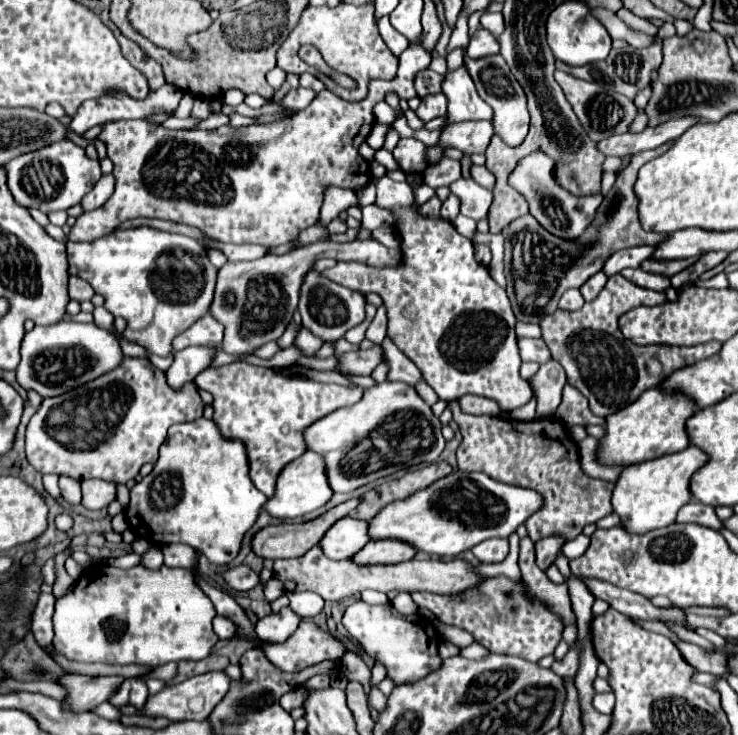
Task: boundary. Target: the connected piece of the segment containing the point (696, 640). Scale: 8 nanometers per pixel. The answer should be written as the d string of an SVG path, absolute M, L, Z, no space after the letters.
M664 622L664 624L673 631L682 641L691 642L707 650L715 650L715 647L701 635L697 634L696 631L688 631L684 627L676 625L671 622Z

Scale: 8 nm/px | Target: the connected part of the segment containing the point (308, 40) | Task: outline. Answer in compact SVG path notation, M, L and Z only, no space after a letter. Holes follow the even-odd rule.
M339 4L337 8L313 8L313 6L307 6L303 10L303 14L301 14L299 24L291 30L287 40L281 44L281 48L277 52L277 66L281 70L293 72L293 74L311 72L313 76L323 80L327 84L327 88L331 92L335 92L337 96L341 96L345 100L351 100L351 102L363 100L365 94L367 94L367 84L369 84L371 78L393 80L395 72L397 72L395 56L389 52L383 38L379 36L373 12L375 12L373 6L359 6L359 8L349 8L349 4ZM305 44L315 46L321 52L323 60L329 64L329 68L333 68L339 74L345 74L345 76L353 78L355 88L337 86L333 78L329 78L327 74L319 72L317 68L305 64L297 54L299 48L305 46Z

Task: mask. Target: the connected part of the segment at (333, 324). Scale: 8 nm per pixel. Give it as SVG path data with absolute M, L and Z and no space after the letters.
M311 270L301 288L299 312L303 318L303 326L309 328L309 332L313 332L315 336L319 336L325 342L331 342L331 340L343 338L343 334L347 330L359 326L365 320L365 298L361 292L339 286L339 284L323 278L319 272Z

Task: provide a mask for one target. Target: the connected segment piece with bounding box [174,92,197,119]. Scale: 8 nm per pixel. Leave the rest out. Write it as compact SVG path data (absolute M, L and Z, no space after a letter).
M189 92L184 93L174 116L180 119L189 117L194 102L196 101L195 98L197 98L197 96L193 96L193 94L189 94Z

